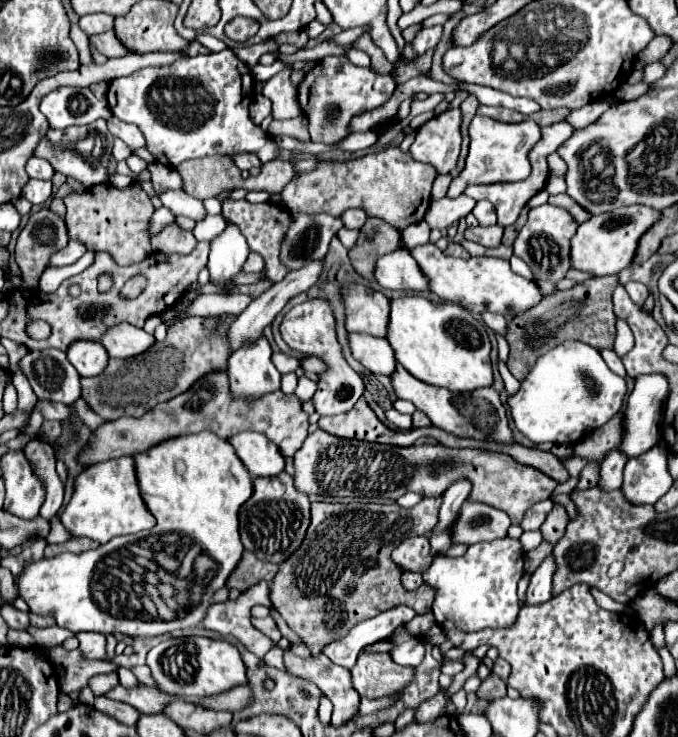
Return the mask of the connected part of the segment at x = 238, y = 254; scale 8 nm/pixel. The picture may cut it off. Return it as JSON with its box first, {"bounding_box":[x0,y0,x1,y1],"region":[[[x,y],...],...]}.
{"bounding_box":[207,226,249,290],"region":[[[227,226],[221,236],[211,242],[211,254],[207,262],[211,284],[233,290],[233,278],[243,272],[243,264],[249,256],[249,246],[245,236],[237,226]]]}

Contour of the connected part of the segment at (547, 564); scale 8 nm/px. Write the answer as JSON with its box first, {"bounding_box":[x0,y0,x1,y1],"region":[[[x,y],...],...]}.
{"bounding_box":[525,554,557,604],"region":[[[549,554],[541,562],[541,566],[531,574],[525,604],[539,604],[539,602],[547,602],[551,598],[549,590],[551,590],[551,578],[555,574],[555,564],[557,562],[553,562],[553,554]]]}

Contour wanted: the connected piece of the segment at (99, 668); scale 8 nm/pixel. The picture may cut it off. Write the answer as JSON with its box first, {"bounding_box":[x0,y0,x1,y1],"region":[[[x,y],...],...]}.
{"bounding_box":[49,646,119,694],"region":[[[61,646],[49,650],[49,660],[65,668],[65,676],[59,678],[61,690],[71,694],[73,690],[83,690],[91,676],[117,671],[119,666],[105,660],[85,660],[79,650],[63,650]]]}

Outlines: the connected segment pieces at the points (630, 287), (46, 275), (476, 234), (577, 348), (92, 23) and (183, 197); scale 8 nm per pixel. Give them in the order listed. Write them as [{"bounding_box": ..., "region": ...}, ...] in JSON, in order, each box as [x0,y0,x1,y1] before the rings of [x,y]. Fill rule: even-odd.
[{"bounding_box":[625,282,649,304],"region":[[[627,282],[627,284],[625,284],[625,290],[627,290],[627,294],[631,296],[631,300],[633,300],[635,304],[643,304],[643,302],[647,300],[647,296],[649,296],[647,286],[641,284],[641,282]]]},{"bounding_box":[39,251,95,293],"region":[[[87,251],[72,265],[59,268],[46,268],[40,278],[39,290],[45,293],[55,292],[65,279],[77,275],[89,267],[93,263],[94,258],[95,252]]]},{"bounding_box":[465,224,503,248],"region":[[[499,224],[495,226],[489,226],[489,228],[483,228],[483,226],[477,226],[477,228],[467,228],[465,232],[465,238],[471,240],[471,242],[477,242],[485,248],[495,248],[501,244],[501,236],[503,236],[503,228]]]},{"bounding_box":[509,342,625,444],"region":[[[563,342],[561,346],[537,360],[533,370],[521,382],[519,392],[509,398],[511,418],[517,430],[537,444],[577,442],[581,440],[581,436],[603,426],[609,418],[619,412],[625,392],[625,378],[613,374],[607,368],[599,350],[581,342]],[[581,372],[587,372],[597,382],[597,394],[591,394],[585,388],[579,376]]]},{"bounding_box":[79,14,113,36],"region":[[[85,14],[81,16],[79,26],[87,36],[93,36],[93,34],[113,30],[113,18],[109,18],[109,14]]]},{"bounding_box":[159,190,205,220],"region":[[[163,190],[163,192],[159,192],[159,200],[175,216],[189,216],[195,220],[201,220],[205,216],[203,202],[197,198],[189,198],[183,190]]]}]

